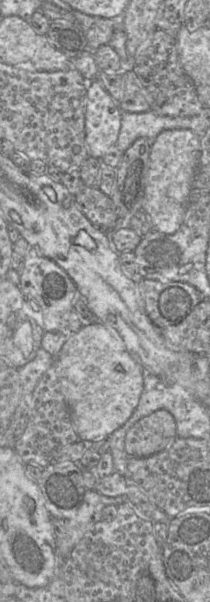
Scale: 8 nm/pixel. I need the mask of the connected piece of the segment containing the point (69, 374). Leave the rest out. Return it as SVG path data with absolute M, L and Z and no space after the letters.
M103 323L84 325L68 335L55 358L55 369L80 441L107 439L126 423L138 404L146 374L118 332Z

